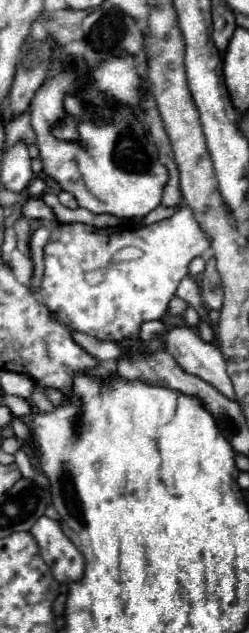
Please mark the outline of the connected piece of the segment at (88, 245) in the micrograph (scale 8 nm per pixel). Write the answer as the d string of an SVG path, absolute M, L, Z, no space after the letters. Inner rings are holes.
M182 206L174 216L156 222L152 226L140 230L128 228L94 228L88 224L56 224L52 228L50 242L44 248L44 276L40 286L40 296L44 306L56 314L58 322L66 328L80 330L88 336L96 336L100 340L116 338L138 338L136 330L140 330L140 322L144 320L160 320L168 308L168 302L174 298L176 288L184 276L188 276L188 264L192 258L202 256L210 248L206 234L200 230L194 214L188 206ZM124 254L120 262L112 262L114 256ZM94 270L104 270L104 278L98 284L88 282L88 274Z

